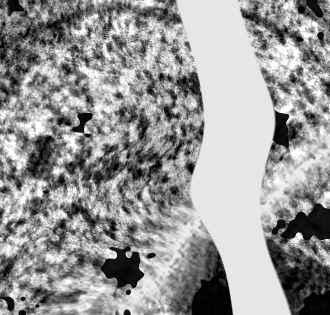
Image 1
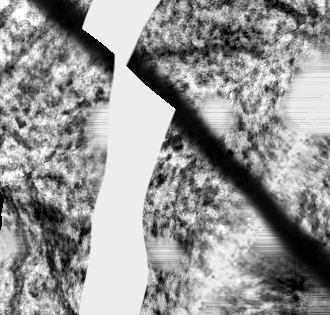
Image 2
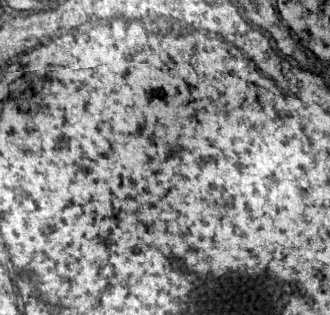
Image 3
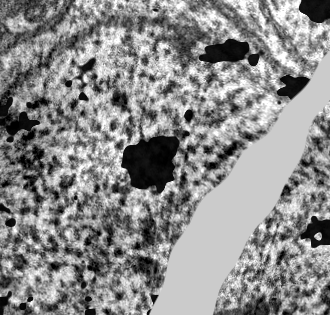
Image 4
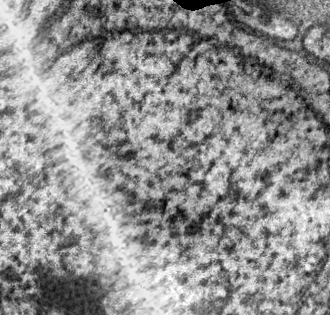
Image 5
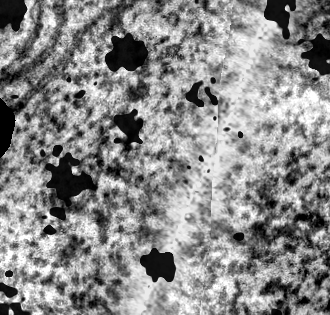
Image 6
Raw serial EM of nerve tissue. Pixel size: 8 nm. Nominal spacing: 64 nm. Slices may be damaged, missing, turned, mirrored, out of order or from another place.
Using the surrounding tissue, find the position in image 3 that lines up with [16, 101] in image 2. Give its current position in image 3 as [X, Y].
[11, 146]

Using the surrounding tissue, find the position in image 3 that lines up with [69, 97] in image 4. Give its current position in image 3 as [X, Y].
[97, 81]

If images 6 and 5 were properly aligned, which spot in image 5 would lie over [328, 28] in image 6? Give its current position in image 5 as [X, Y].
[327, 42]

